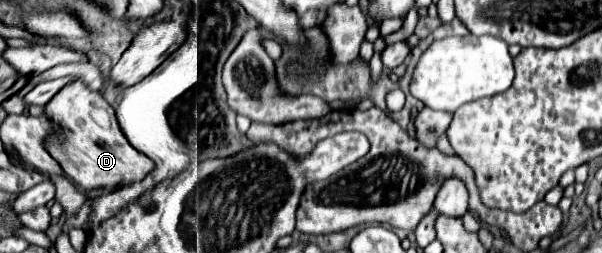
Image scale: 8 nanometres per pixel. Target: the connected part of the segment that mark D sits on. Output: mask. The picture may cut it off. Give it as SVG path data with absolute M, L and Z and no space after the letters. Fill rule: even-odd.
M80 79L68 83L46 105L46 115L62 125L64 139L50 139L48 151L62 163L68 179L72 179L82 191L114 191L142 181L156 161L138 151L126 139L114 107L104 99L100 91L88 89Z

